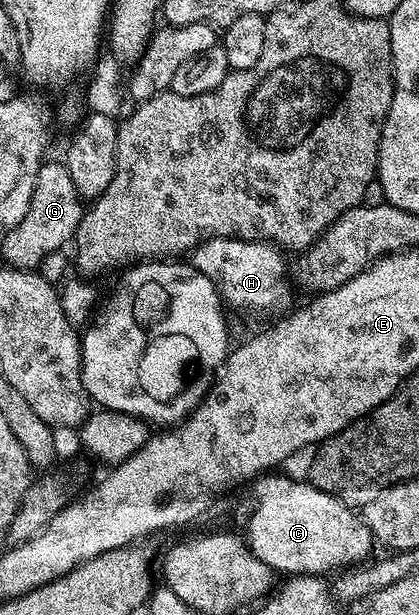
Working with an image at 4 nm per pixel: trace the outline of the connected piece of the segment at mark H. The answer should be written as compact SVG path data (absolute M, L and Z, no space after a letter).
M213 238L208 242L202 242L197 248L192 251L192 264L200 272L204 272L204 276L208 276L208 280L212 280L212 284L217 288L219 295L227 303L230 302L238 310L282 310L281 312L286 312L291 309L290 306L290 282L286 279L286 258L281 249L275 246L273 242L245 242L239 238Z

